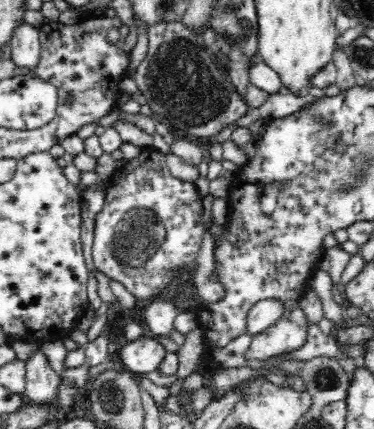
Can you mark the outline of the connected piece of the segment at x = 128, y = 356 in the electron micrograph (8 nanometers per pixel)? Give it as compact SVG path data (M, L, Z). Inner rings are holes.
M142 335L136 341L124 343L120 351L120 358L125 362L125 367L140 375L146 375L162 365L166 353L164 345L158 342L157 337Z

